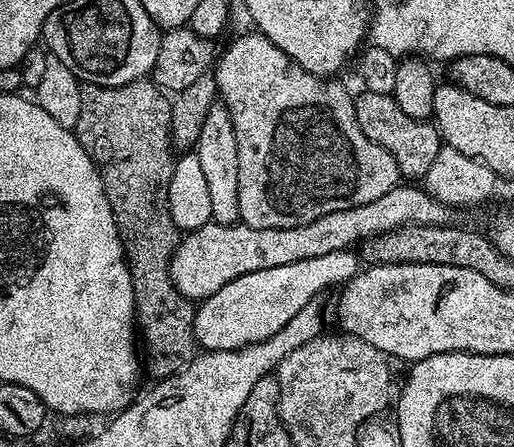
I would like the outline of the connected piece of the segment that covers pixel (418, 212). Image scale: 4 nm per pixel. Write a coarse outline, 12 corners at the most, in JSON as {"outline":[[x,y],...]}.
{"outline":[[416,184],[294,228],[210,221],[170,260],[203,300],[262,268],[359,247],[400,226],[447,226]]}

